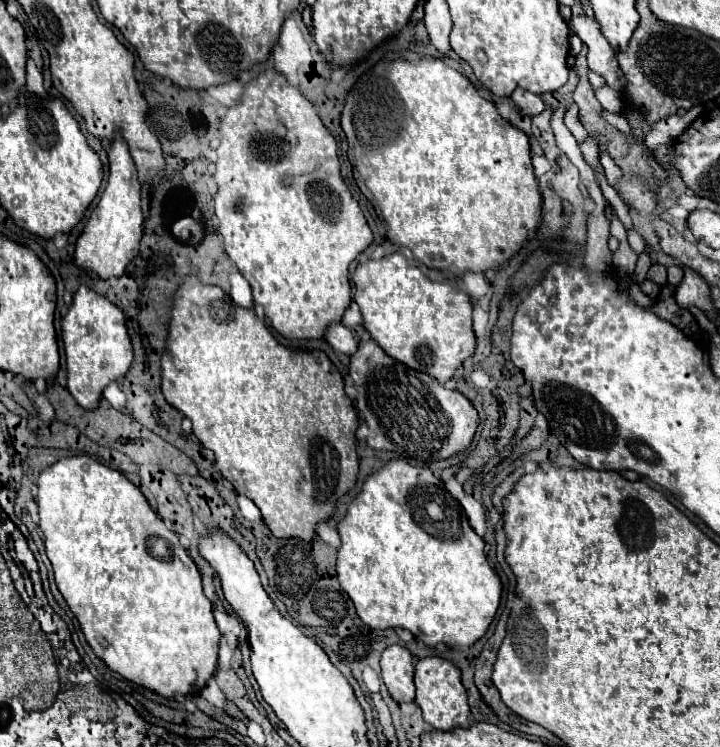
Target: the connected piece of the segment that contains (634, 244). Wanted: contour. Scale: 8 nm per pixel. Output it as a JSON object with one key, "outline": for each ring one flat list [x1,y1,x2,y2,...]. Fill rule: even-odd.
{"outline":[[634,229,628,231,628,243,636,255,640,255,640,253,646,249,646,243,642,241,642,237,640,237]]}

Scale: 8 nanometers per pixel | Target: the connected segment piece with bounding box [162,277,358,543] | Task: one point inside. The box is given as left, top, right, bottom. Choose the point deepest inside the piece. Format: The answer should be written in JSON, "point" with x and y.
{"point":[283,432]}

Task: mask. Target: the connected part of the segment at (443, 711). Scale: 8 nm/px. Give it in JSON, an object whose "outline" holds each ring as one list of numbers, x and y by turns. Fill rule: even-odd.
{"outline":[[428,657,416,663,414,673,416,683,416,705,422,709,424,721,438,731,450,731,456,727,470,727,470,707,466,699,466,689,460,681,460,671,446,659]]}

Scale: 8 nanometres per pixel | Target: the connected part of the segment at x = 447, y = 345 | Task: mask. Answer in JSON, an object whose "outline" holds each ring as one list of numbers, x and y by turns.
{"outline":[[402,253,360,263,352,281,366,331,392,359,410,369,424,371,444,385,464,359,474,353,476,337,472,331,470,297,464,291,456,291,448,281,430,281,418,267,408,265]]}

